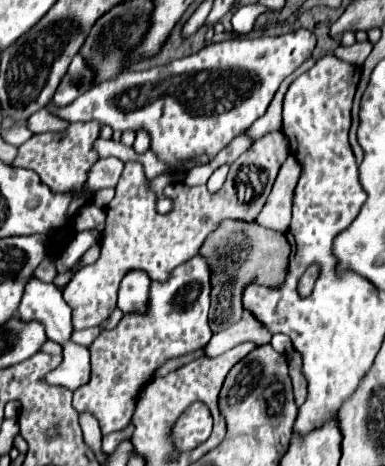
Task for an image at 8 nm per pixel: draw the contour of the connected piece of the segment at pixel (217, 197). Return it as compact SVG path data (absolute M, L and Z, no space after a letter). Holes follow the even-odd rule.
M275 131L268 136L262 136L260 140L254 142L254 146L242 154L229 168L227 174L228 180L224 182L224 186L216 192L216 194L210 194L206 190L206 186L186 186L182 182L174 182L174 184L168 184L164 188L164 194L168 198L172 198L174 202L174 208L170 214L166 216L160 216L156 212L156 196L148 184L148 178L142 170L142 164L140 162L126 162L124 164L124 172L122 172L122 178L116 186L116 196L114 200L108 204L108 218L106 218L106 230L102 234L102 254L98 258L98 262L94 266L86 266L84 270L80 270L78 274L74 274L74 278L70 280L70 284L64 288L64 300L66 304L72 308L72 324L74 324L74 330L82 330L82 328L94 328L94 326L100 326L116 308L116 296L118 296L118 286L120 286L120 280L124 278L124 274L128 270L144 270L152 282L166 282L166 276L170 276L170 270L174 270L174 266L190 260L192 256L198 254L202 242L208 238L208 234L212 234L216 230L216 226L220 226L222 220L244 220L244 222L256 222L260 210L264 208L266 204L266 198L270 194L270 188L276 180L276 174L280 170L280 166L284 164L284 160L290 156L290 142L282 131ZM242 166L258 166L262 170L268 172L268 184L264 186L264 190L260 193L260 196L252 199L251 202L240 202L237 198L236 189L236 175L238 174Z

